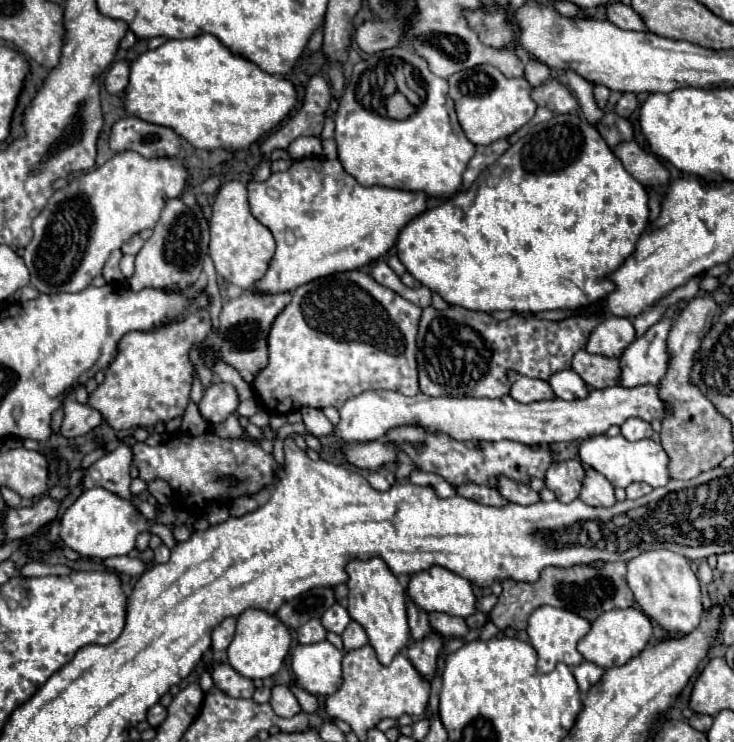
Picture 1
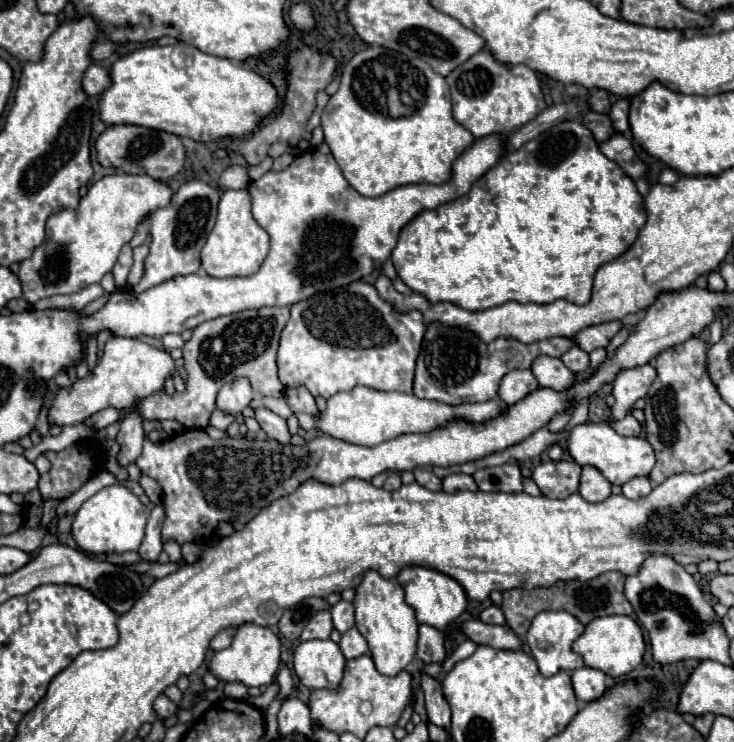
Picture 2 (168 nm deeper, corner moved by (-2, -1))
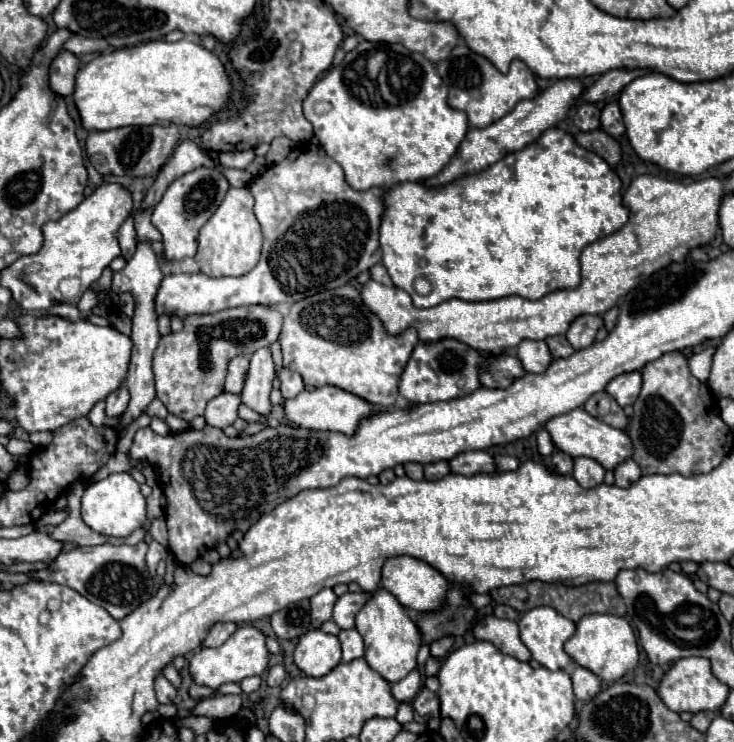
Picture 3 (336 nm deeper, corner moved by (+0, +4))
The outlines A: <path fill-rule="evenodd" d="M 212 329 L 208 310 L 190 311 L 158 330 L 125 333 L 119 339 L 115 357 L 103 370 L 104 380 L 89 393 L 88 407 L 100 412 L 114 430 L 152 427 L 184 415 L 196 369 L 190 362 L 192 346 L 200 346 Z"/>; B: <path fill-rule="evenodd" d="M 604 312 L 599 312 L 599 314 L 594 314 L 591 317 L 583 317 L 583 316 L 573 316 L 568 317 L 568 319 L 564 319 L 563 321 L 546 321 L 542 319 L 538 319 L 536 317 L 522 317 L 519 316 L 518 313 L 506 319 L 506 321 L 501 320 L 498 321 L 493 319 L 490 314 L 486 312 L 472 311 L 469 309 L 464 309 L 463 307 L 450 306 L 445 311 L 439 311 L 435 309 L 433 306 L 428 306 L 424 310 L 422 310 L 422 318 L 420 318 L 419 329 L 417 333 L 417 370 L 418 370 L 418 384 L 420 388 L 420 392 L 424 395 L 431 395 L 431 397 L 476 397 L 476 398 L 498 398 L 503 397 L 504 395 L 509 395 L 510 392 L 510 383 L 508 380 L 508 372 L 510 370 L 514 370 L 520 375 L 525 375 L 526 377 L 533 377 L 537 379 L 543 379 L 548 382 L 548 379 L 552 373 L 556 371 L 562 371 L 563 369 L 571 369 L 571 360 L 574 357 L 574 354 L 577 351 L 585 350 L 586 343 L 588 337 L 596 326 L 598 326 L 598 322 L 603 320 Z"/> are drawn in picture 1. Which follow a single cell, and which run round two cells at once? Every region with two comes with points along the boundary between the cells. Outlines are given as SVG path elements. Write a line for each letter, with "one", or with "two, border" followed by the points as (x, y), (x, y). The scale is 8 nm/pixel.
A: one
B: one

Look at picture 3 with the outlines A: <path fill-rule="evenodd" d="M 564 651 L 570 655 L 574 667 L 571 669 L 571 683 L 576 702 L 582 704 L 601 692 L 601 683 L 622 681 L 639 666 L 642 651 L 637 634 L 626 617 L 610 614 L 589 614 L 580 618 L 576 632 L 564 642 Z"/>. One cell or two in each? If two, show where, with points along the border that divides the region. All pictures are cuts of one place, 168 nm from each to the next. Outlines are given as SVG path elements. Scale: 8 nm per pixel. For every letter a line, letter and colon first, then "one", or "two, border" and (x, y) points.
A: two, border (574, 665), (584, 666), (602, 681)

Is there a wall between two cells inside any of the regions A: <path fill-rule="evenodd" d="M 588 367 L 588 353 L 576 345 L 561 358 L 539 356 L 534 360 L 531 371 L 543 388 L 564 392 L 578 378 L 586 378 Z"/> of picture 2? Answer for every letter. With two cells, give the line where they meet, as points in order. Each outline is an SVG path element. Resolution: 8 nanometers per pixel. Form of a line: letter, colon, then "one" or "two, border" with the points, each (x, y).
A: two, border (558, 359), (568, 368), (577, 378)

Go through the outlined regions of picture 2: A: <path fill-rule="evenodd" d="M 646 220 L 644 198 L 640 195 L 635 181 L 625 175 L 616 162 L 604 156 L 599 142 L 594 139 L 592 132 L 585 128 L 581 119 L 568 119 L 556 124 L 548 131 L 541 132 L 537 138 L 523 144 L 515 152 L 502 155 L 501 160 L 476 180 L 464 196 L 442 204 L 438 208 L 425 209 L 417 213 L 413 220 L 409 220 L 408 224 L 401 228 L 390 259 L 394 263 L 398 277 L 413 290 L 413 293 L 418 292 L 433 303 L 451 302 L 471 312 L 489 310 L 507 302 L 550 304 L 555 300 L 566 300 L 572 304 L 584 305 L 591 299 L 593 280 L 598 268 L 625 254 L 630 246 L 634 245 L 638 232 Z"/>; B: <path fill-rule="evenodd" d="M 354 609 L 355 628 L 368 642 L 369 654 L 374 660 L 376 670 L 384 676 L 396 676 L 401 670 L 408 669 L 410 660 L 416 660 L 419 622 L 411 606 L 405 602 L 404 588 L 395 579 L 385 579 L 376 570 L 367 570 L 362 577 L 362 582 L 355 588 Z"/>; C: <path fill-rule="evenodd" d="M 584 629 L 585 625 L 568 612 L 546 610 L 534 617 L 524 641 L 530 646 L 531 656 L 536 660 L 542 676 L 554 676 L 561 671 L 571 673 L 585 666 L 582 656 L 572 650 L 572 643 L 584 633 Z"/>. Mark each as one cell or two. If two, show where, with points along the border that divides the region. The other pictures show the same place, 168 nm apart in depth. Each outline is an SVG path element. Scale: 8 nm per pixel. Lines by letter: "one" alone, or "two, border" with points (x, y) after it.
A: one
B: one
C: one

